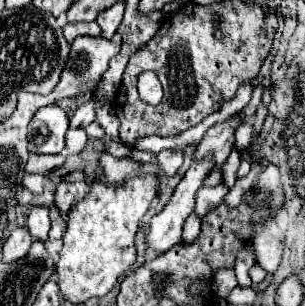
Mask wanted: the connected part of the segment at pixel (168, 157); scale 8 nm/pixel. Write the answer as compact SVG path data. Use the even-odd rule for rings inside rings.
M160 151L156 155L156 163L164 171L166 177L174 177L178 167L182 165L182 161L184 161L184 153L180 153L180 151Z

